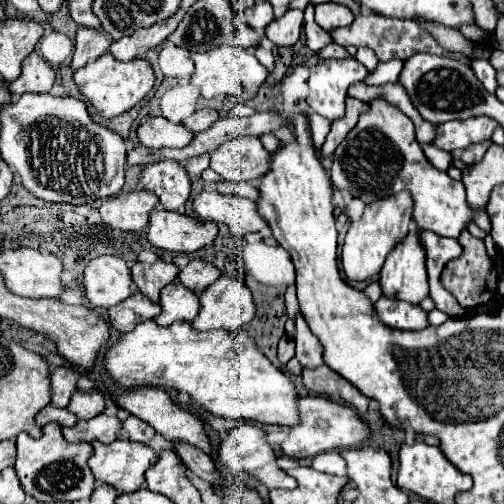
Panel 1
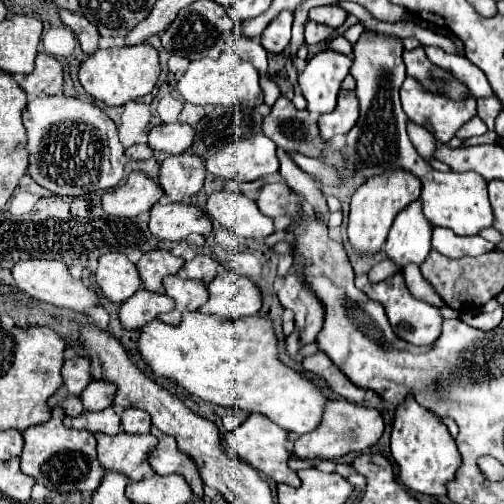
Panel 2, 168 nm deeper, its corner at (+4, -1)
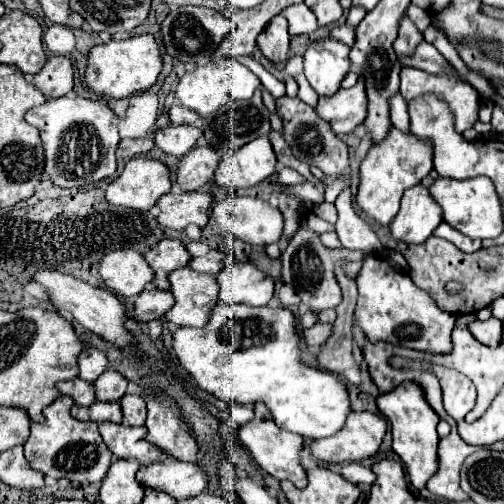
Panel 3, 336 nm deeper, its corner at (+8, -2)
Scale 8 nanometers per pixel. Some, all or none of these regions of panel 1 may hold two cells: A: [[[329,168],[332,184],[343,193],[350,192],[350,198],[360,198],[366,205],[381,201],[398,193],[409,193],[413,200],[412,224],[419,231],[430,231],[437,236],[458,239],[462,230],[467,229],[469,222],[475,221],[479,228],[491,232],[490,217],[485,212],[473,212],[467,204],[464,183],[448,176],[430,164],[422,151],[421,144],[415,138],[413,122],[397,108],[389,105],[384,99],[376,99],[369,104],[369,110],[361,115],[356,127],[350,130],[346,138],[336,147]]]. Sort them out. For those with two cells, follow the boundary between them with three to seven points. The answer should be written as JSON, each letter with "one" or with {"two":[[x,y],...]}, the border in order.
{"A":"one"}

